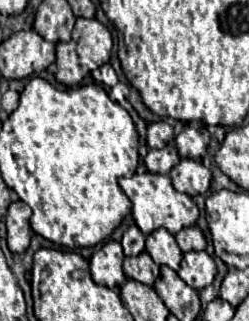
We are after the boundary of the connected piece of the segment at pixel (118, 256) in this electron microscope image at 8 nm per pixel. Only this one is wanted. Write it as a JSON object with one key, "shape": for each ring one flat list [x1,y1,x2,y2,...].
{"shape":[[107,241,99,251,93,253,93,257,89,261,91,277,97,285,105,285,109,289,121,287,127,281,121,265,123,265,121,243]]}

